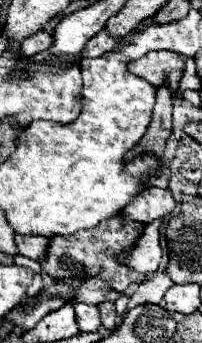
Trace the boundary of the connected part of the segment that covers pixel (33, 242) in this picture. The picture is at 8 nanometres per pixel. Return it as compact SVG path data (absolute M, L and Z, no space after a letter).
M16 235L16 245L20 255L34 259L34 261L44 261L46 259L46 249L48 249L50 239L48 237L36 237L36 235Z

